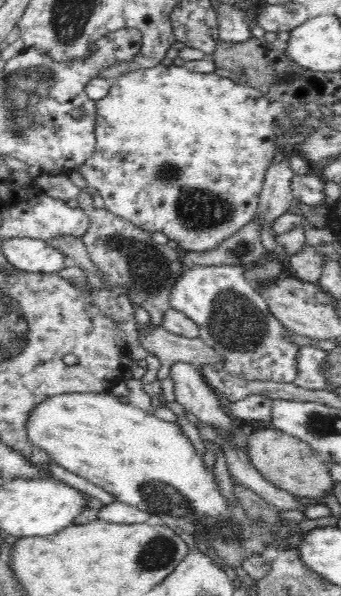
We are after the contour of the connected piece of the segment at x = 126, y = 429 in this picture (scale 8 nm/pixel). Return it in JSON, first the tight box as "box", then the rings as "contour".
{"box":[26,392,278,567],"contour":[[[111,392],[64,393],[48,397],[32,409],[26,428],[30,442],[46,451],[58,466],[92,482],[120,503],[159,516],[165,526],[178,526],[200,547],[205,550],[210,547],[230,567],[240,567],[250,555],[261,556],[266,549],[277,546],[278,538],[268,523],[249,519],[240,504],[238,507],[229,505],[229,500],[218,488],[208,457],[196,453],[194,445],[178,424],[122,403]]]}

